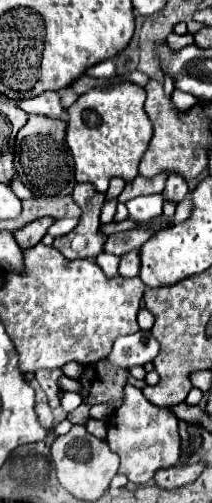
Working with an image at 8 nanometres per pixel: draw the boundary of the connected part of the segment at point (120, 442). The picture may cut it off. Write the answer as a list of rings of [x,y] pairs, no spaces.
[[[125,385],[125,403],[113,413],[115,421],[107,423],[107,443],[111,451],[121,457],[119,473],[127,475],[127,479],[135,485],[143,485],[153,479],[155,471],[167,469],[179,463],[181,437],[179,437],[179,421],[175,423],[175,415],[169,409],[161,409],[145,399],[145,395],[133,387]]]

